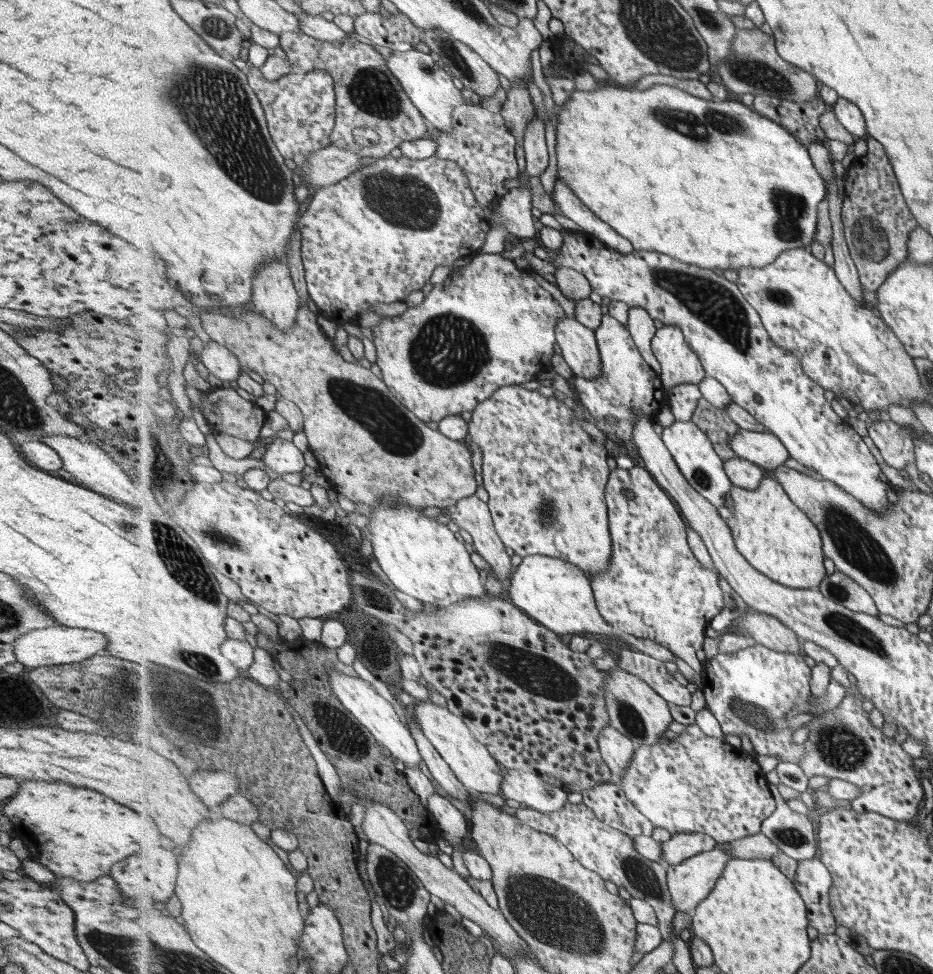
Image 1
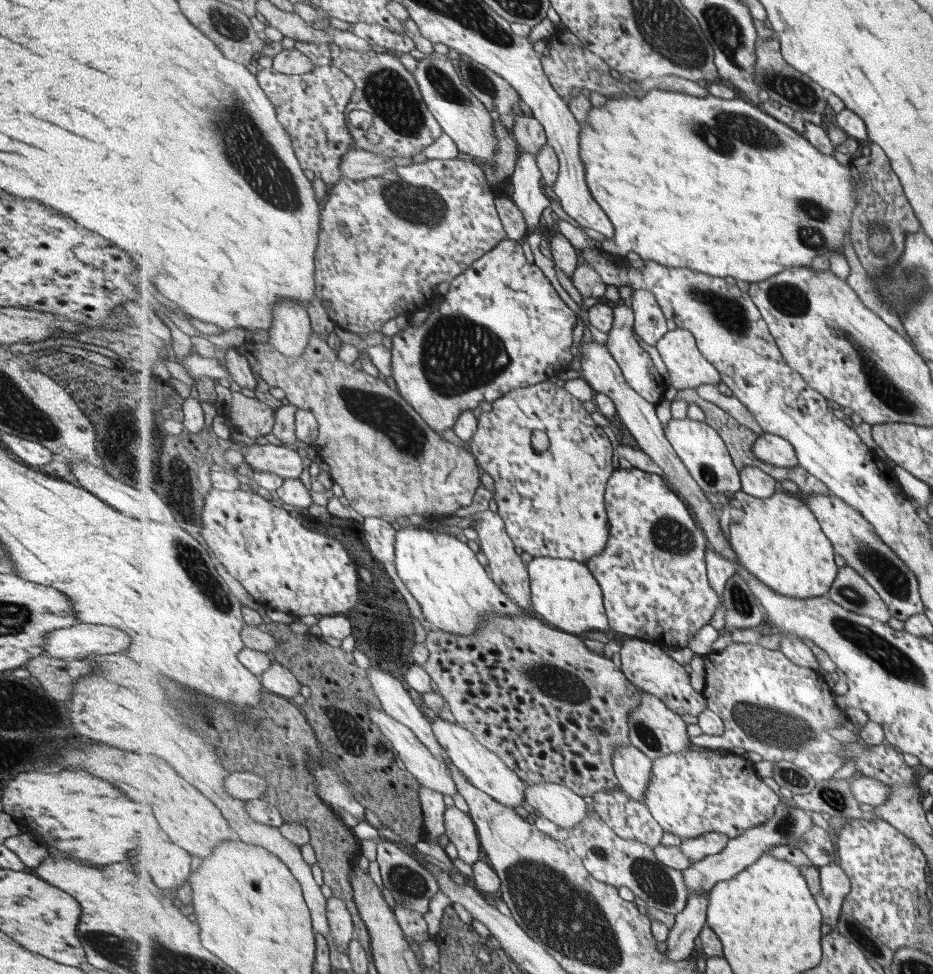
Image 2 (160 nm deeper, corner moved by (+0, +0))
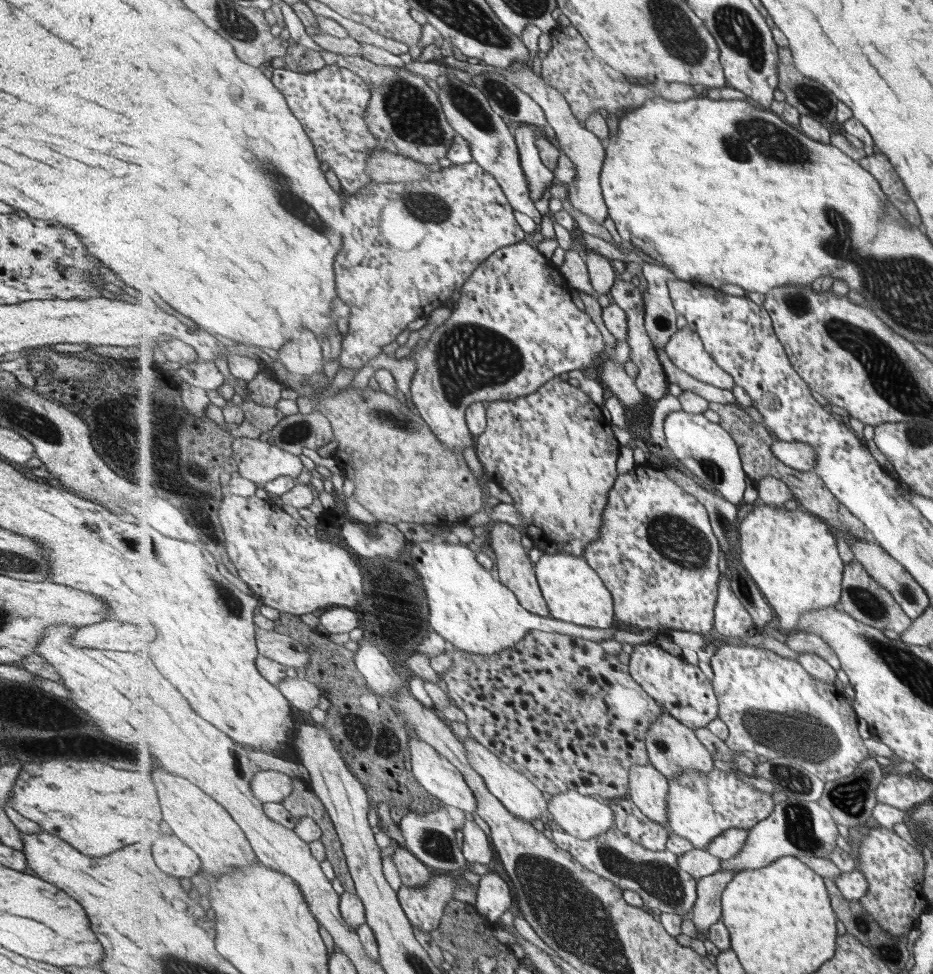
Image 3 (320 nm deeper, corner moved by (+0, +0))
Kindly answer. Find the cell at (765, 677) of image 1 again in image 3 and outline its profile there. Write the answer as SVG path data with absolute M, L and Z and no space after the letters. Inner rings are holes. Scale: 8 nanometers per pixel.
M727 642L718 648L712 658L714 670L713 688L719 700L719 719L729 728L729 738L725 744L733 751L750 752L769 759L777 759L779 755L795 754L795 758L803 761L825 762L831 760L831 780L843 778L841 774L853 774L859 763L869 757L869 750L859 736L859 720L853 705L847 702L837 686L823 683L815 677L797 659L779 656L762 646Z

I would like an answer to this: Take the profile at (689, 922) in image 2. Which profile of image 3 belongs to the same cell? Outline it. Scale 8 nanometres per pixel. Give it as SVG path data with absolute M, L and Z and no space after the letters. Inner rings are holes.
M719 871L698 881L698 899L690 919L698 931L705 934L722 919L723 893L727 885L738 875L737 871Z

